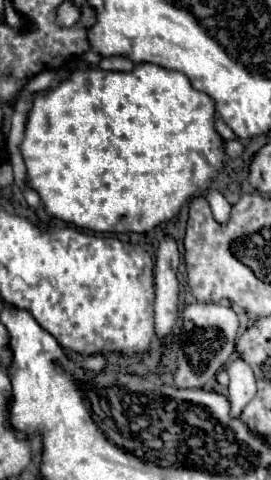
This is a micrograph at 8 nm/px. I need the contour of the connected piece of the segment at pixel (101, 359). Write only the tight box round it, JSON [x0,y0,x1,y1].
[82,354,108,374]

